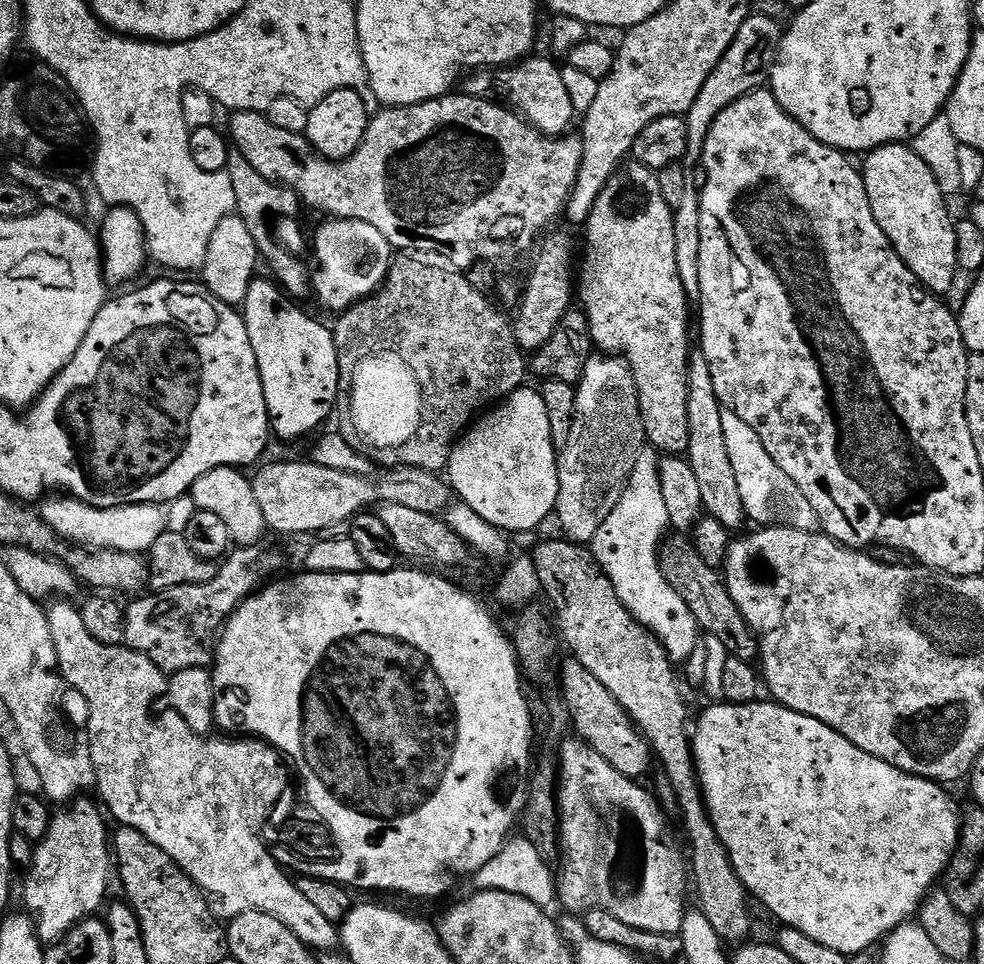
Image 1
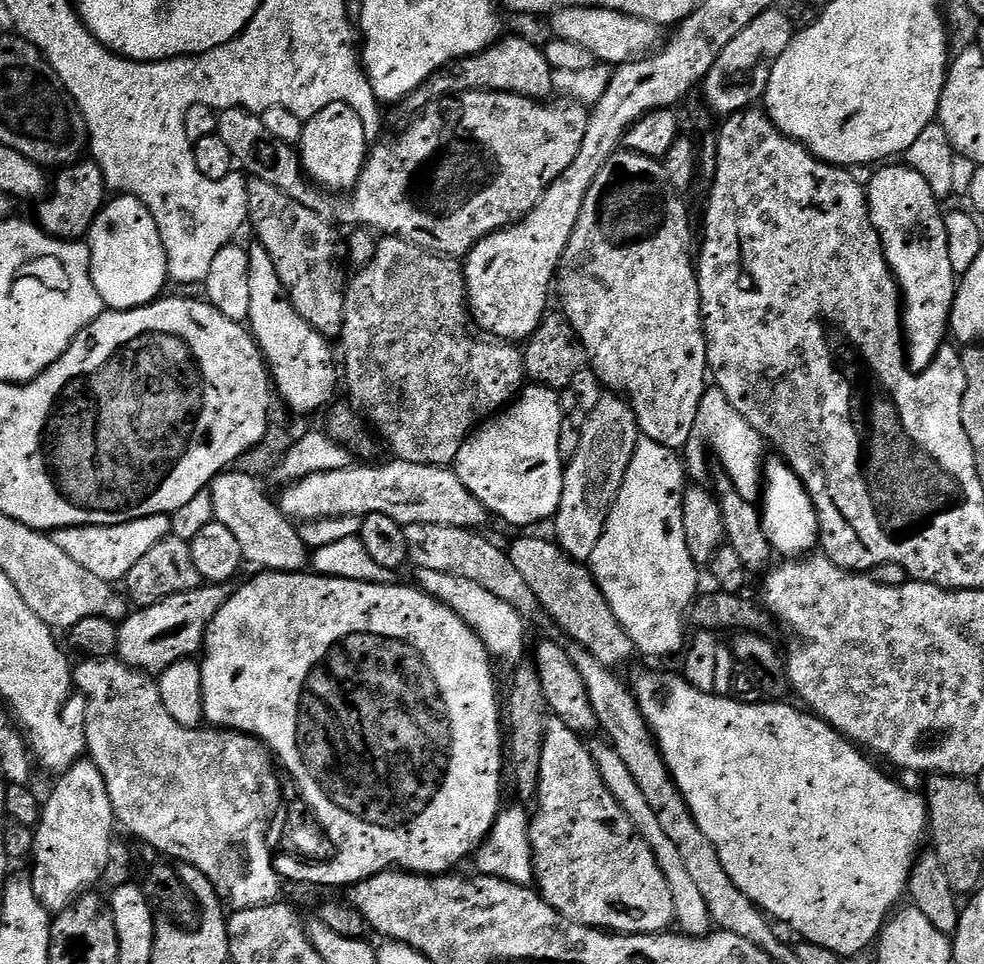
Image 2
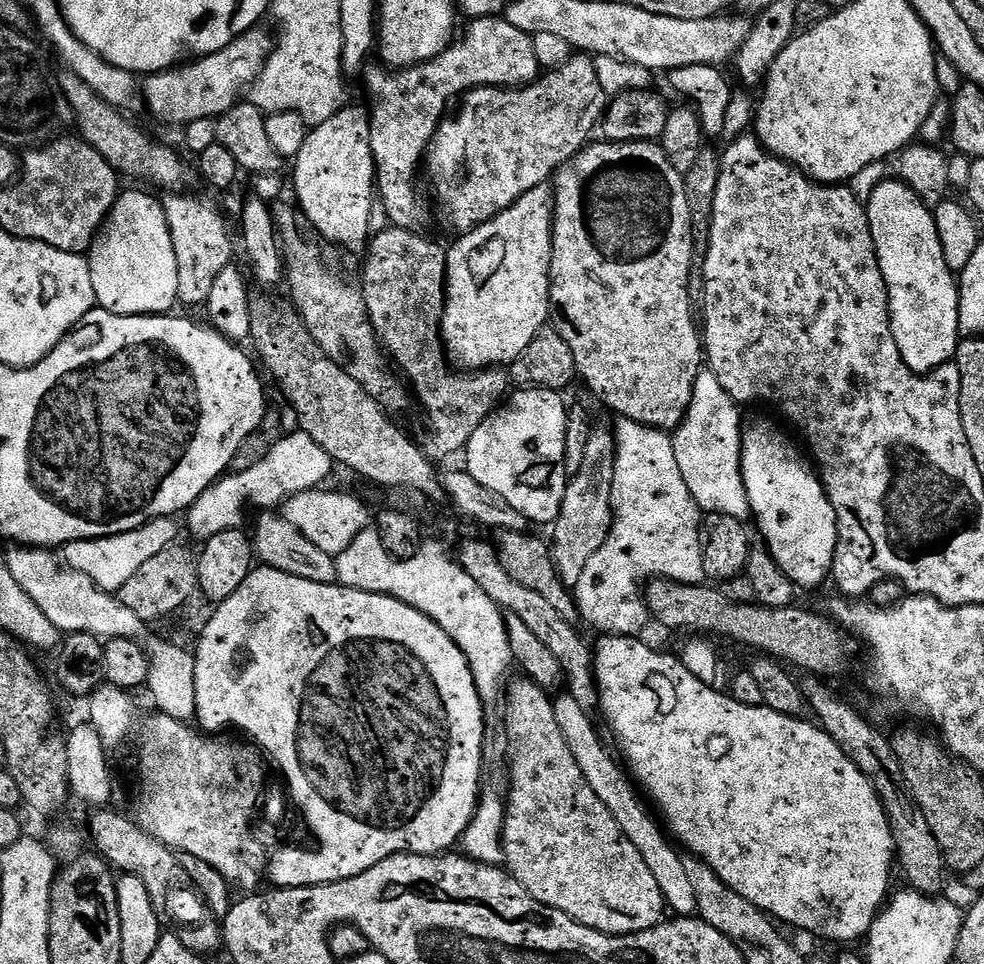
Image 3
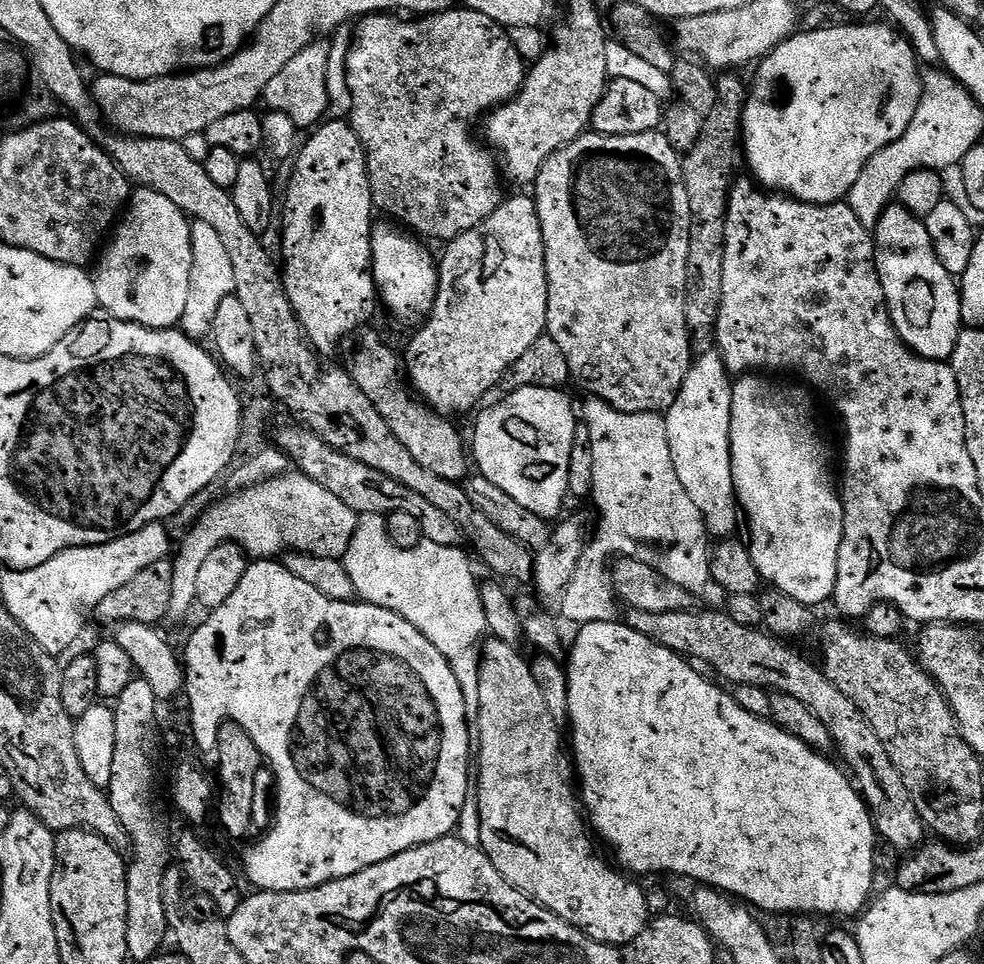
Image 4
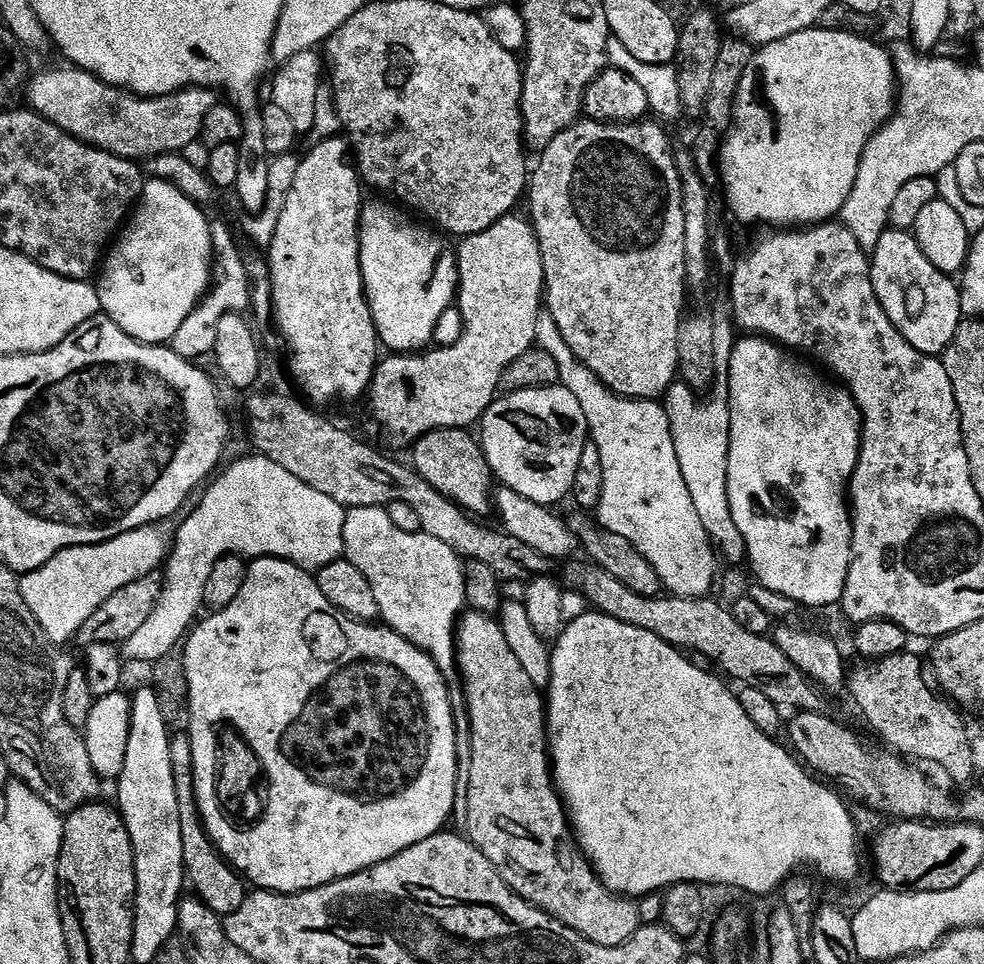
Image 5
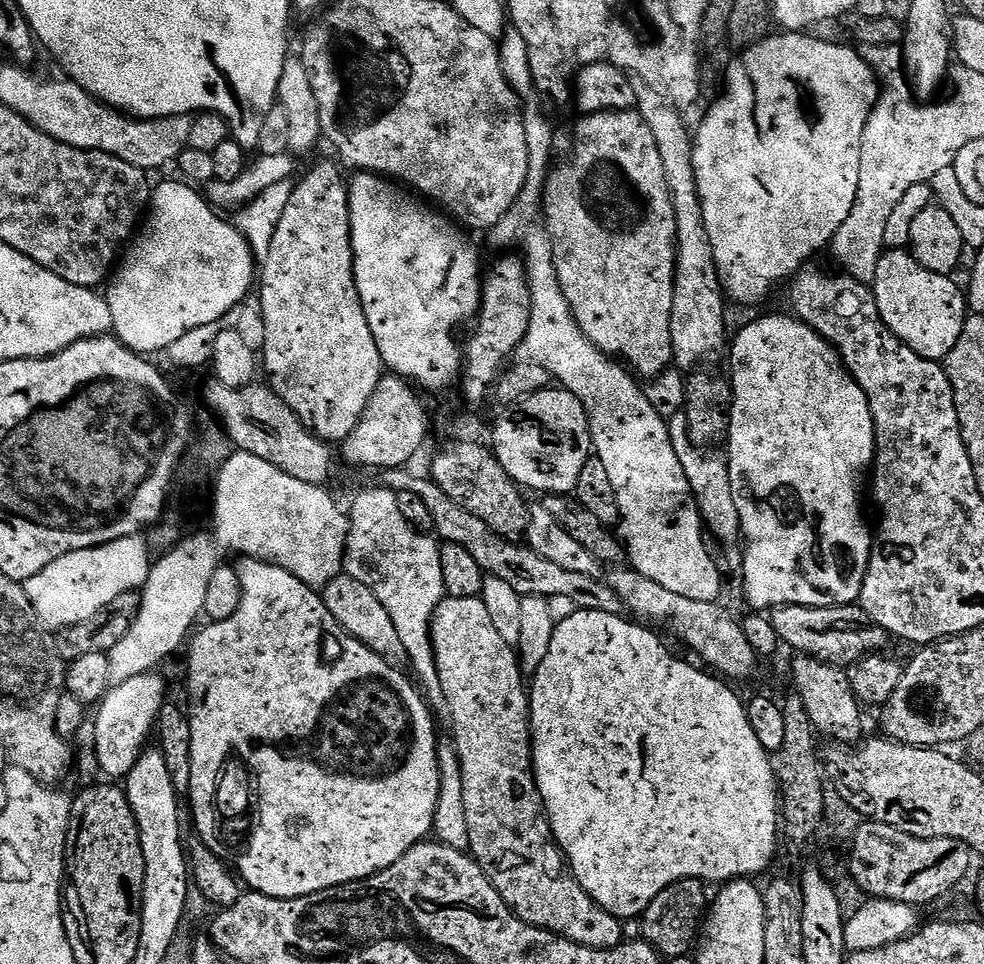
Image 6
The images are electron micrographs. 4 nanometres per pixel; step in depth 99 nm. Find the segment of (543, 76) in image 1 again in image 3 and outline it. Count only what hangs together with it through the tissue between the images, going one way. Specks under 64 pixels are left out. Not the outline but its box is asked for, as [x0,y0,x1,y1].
[363,15,542,230]

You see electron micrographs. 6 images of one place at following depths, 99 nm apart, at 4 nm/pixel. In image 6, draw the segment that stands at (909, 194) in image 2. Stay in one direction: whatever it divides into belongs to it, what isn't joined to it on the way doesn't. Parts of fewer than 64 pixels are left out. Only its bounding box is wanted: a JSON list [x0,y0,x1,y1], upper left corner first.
[874,250,966,362]

